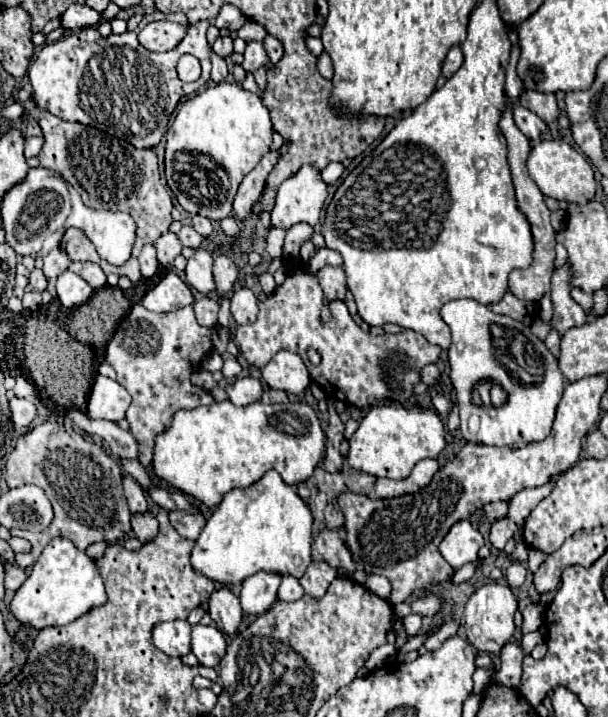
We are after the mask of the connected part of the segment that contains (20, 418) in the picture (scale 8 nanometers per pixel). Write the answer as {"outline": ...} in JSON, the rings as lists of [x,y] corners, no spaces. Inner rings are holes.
{"outline":[[[10,394],[10,412],[12,412],[12,425],[15,429],[26,428],[36,418],[34,402],[26,398],[16,398]]]}

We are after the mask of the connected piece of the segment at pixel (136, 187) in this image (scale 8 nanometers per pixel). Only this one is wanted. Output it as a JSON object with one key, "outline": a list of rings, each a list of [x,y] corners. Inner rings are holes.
{"outline":[[[44,112],[40,118],[40,128],[44,134],[44,148],[38,154],[40,166],[50,168],[62,174],[62,178],[78,190],[82,196],[82,202],[86,206],[94,208],[112,208],[120,212],[128,212],[134,222],[136,222],[136,244],[132,250],[132,256],[126,264],[122,266],[112,266],[106,260],[102,260],[98,254],[94,254],[94,244],[86,238],[86,234],[78,228],[68,228],[64,238],[62,238],[62,250],[70,256],[72,262],[96,262],[102,266],[106,274],[114,272],[118,276],[128,276],[134,284],[142,278],[140,268],[138,268],[138,254],[144,244],[154,244],[160,234],[164,234],[172,222],[170,210],[172,210],[172,196],[170,192],[162,186],[160,182],[160,172],[158,172],[158,162],[156,154],[152,148],[132,148],[132,146],[122,146],[120,140],[114,136],[108,136],[106,132],[78,124],[78,122],[64,122],[50,112]]]}

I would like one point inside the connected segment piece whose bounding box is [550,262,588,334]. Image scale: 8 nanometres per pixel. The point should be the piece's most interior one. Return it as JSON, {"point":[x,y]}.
{"point":[567,314]}

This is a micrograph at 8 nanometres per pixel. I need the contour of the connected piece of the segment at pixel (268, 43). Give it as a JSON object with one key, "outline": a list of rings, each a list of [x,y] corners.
{"outline":[[[266,36],[264,38],[264,48],[266,48],[266,54],[268,54],[268,58],[270,58],[272,64],[276,64],[282,58],[282,54],[284,54],[282,44],[274,36]]]}

